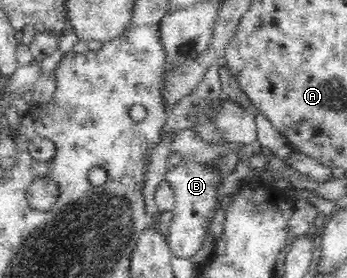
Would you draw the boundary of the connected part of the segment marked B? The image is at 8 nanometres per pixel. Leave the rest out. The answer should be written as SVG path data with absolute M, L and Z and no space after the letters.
M182 159L175 166L167 165L165 180L175 195L173 220L167 236L171 253L178 258L191 259L202 247L208 225L213 219L217 205L217 190L223 177L205 164Z

